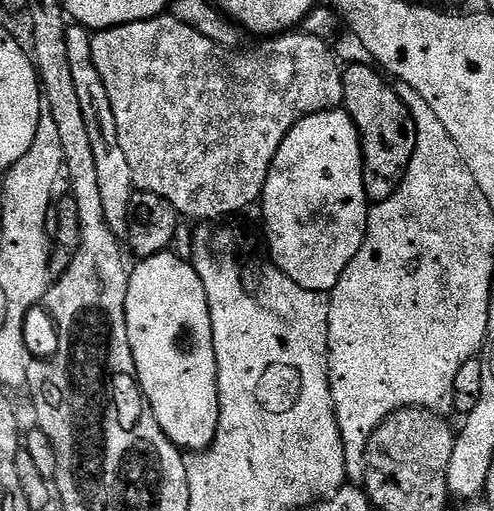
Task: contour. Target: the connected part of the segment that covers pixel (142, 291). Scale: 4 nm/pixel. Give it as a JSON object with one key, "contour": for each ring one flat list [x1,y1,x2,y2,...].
{"contour":[[174,251,141,258,137,264,130,269,126,322,138,382,156,415,156,423,160,423,170,442,183,451,204,450,214,442,218,431,218,368,204,283,200,283,193,264,181,261]]}

